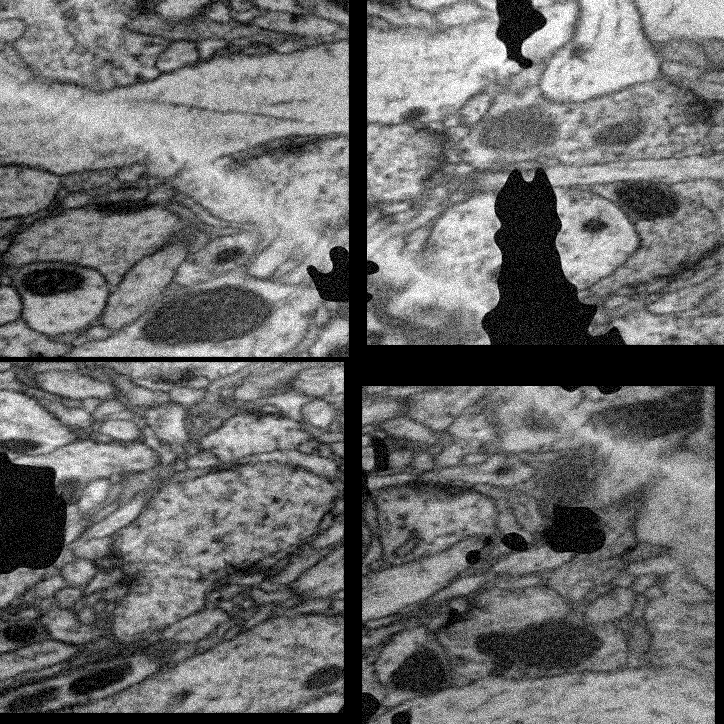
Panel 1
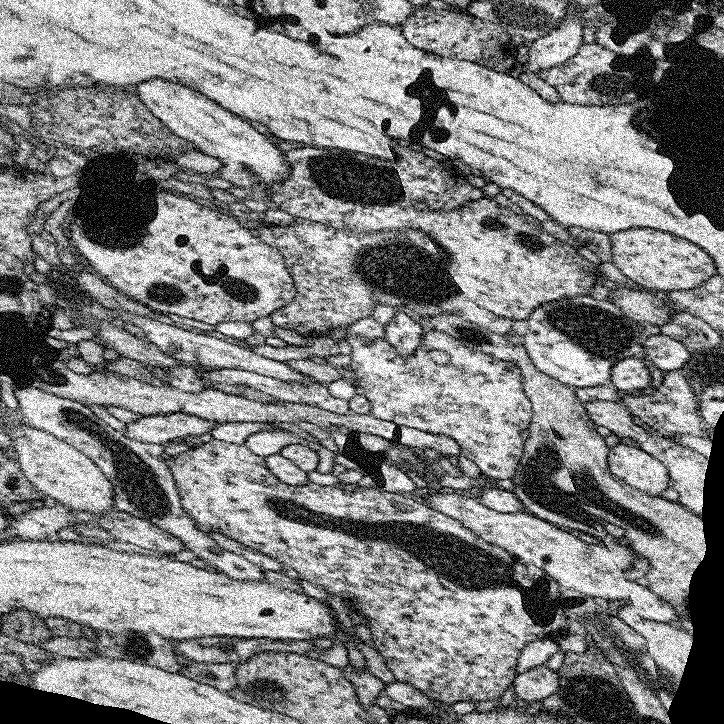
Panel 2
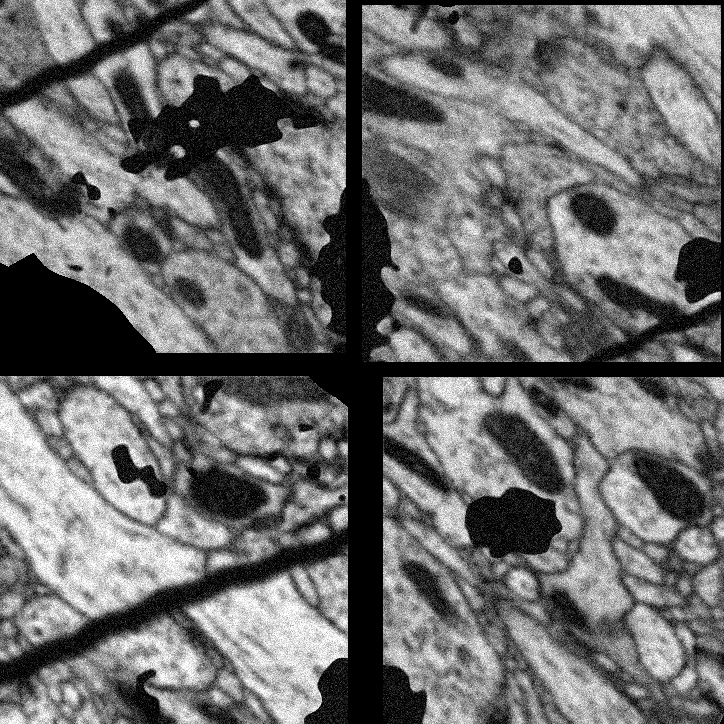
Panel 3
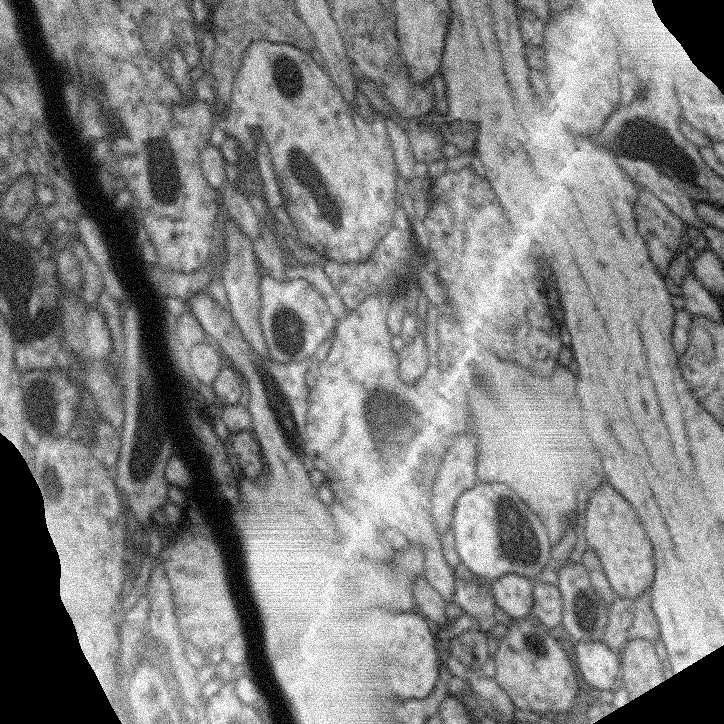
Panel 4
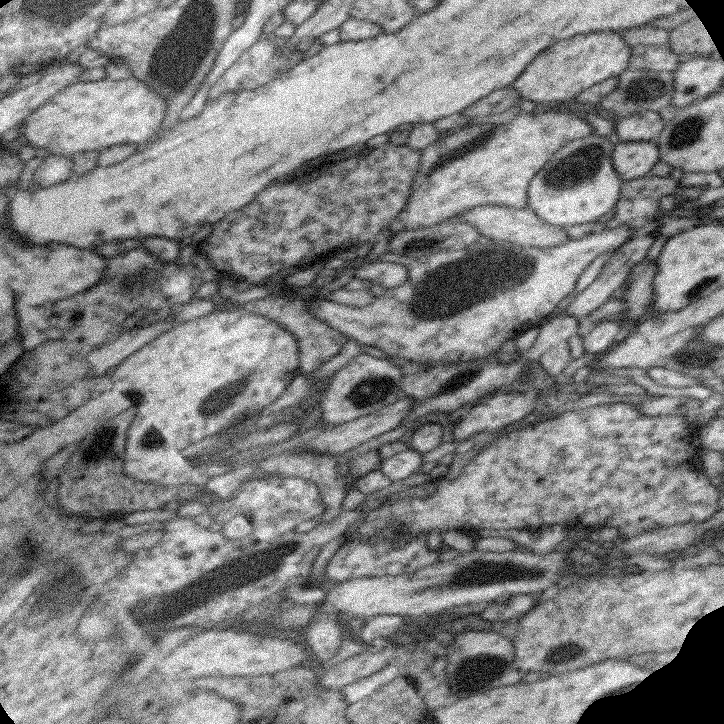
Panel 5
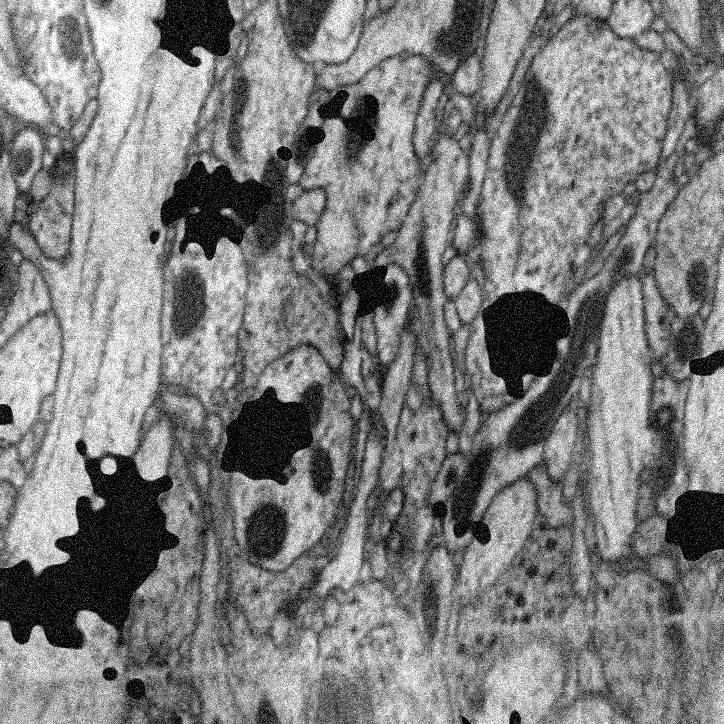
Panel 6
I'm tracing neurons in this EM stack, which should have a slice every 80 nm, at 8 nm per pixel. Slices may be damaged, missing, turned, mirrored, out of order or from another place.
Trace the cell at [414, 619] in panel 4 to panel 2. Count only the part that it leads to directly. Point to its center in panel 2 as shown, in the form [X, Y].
[632, 464]

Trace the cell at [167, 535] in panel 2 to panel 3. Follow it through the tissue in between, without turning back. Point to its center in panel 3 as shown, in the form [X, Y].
[91, 93]

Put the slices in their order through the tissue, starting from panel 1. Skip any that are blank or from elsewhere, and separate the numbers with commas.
1, 5, 4, 3, 6, 2

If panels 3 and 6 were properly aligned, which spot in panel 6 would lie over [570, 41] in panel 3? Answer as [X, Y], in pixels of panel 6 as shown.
[131, 639]

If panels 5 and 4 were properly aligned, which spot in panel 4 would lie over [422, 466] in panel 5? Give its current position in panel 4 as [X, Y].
[201, 379]

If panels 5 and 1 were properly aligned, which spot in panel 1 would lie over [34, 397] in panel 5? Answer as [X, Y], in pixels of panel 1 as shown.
[674, 124]

